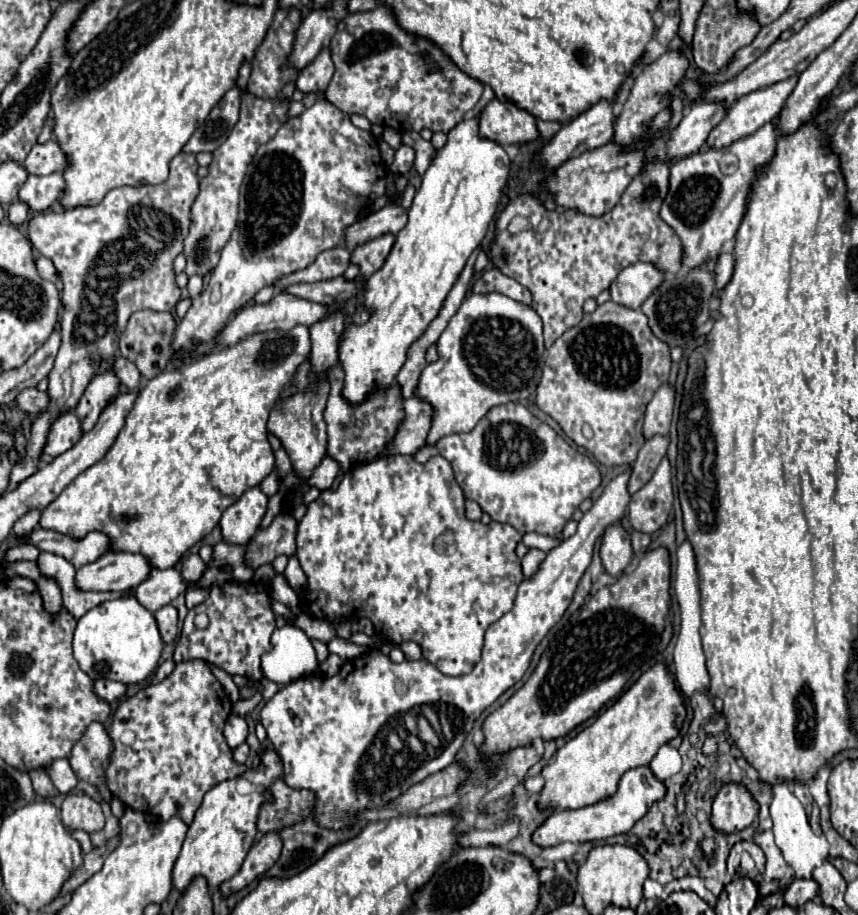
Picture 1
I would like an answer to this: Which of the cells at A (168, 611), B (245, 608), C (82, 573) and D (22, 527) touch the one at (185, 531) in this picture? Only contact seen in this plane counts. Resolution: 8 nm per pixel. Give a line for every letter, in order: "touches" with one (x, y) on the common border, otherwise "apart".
A: apart
B: apart
C: touches (133, 553)
D: touches (39, 518)

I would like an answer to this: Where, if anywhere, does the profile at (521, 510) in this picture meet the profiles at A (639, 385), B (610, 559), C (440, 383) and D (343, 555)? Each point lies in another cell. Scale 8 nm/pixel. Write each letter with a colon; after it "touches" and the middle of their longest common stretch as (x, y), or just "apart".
A: touches (584, 451)
B: apart
C: touches (477, 422)
D: touches (451, 467)

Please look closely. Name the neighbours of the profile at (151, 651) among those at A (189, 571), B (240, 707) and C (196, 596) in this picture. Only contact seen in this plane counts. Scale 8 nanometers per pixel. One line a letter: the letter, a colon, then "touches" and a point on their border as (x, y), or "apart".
A: apart
B: apart
C: apart

